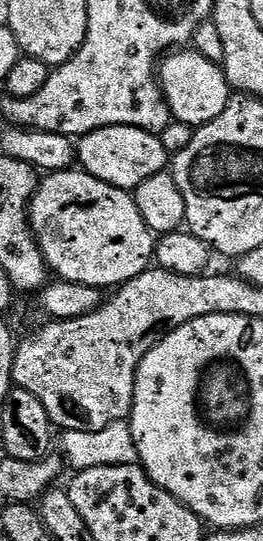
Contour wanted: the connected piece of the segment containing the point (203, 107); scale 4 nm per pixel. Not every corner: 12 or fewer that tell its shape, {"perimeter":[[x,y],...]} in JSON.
{"perimeter":[[195,50],[165,55],[160,89],[177,125],[226,110],[223,67]]}

